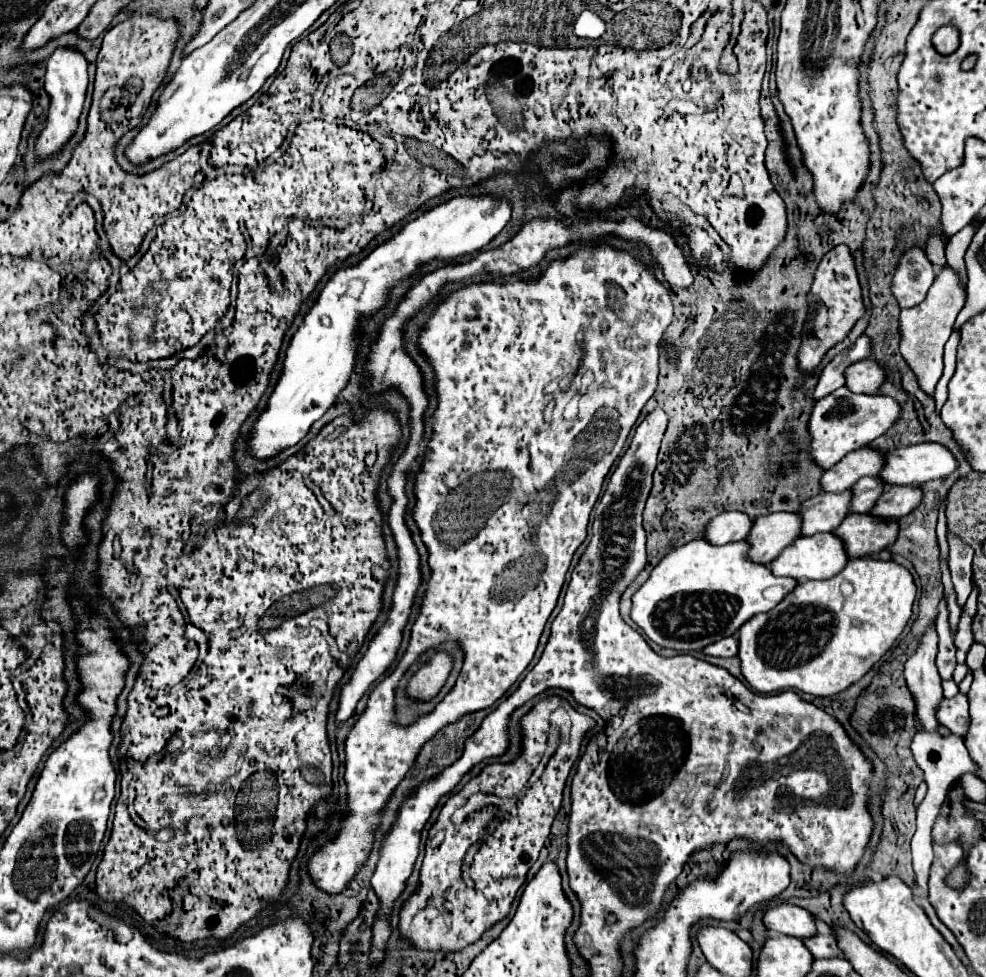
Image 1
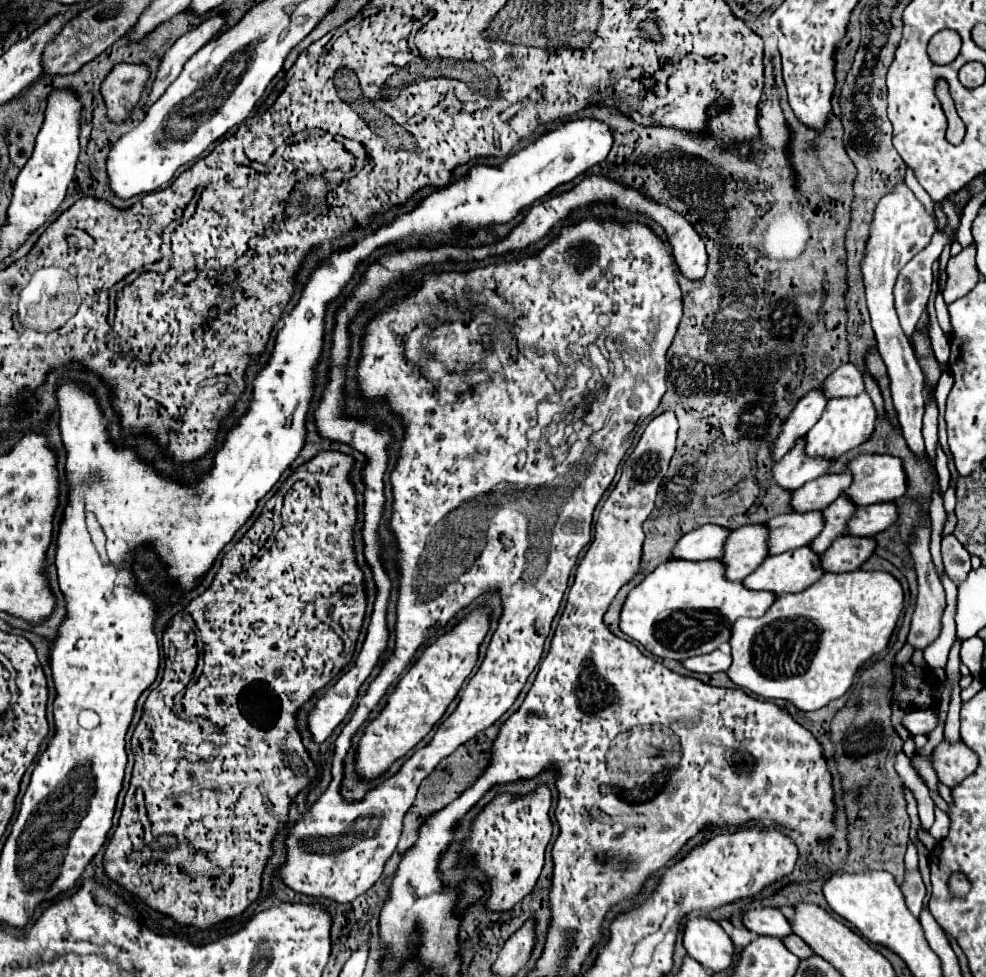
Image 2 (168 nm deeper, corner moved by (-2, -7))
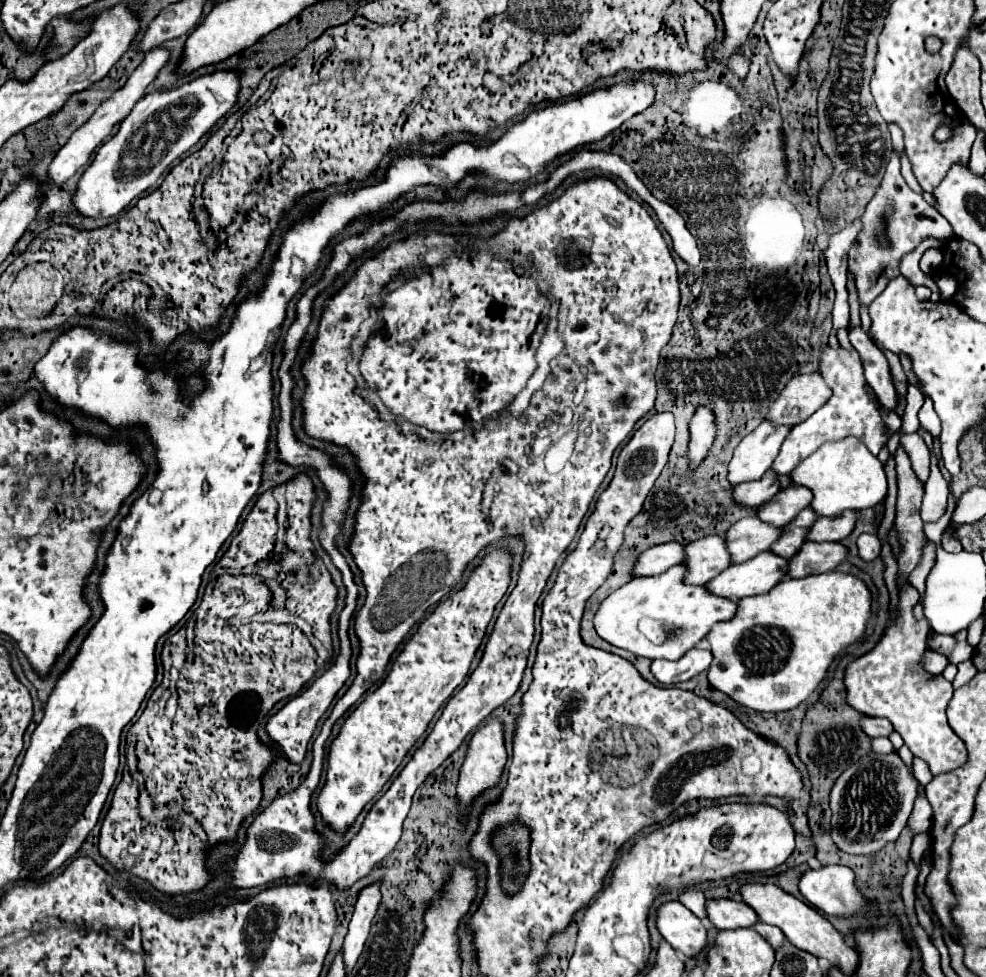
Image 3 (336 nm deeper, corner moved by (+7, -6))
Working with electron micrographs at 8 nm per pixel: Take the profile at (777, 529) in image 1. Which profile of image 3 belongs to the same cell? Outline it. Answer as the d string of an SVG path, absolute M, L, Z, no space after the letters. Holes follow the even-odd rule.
M716 535L688 543L684 551L684 567L686 585L706 585L712 577L730 567L728 551L724 549L724 539Z

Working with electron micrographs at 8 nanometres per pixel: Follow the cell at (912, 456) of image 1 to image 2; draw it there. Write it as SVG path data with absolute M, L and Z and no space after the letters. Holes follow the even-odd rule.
M861 454L851 460L847 470L853 474L853 484L845 490L845 496L859 506L893 502L907 490L903 462L897 456Z

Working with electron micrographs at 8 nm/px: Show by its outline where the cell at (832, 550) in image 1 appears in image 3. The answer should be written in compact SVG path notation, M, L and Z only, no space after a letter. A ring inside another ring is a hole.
M764 551L740 565L730 565L720 575L710 579L704 587L712 595L738 601L742 597L770 591L786 577L786 567L786 559L774 557L774 553Z

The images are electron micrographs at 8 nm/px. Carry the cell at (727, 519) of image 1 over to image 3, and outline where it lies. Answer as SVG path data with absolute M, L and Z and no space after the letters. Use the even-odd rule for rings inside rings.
M656 545L644 551L632 567L632 577L652 577L684 561L684 545Z

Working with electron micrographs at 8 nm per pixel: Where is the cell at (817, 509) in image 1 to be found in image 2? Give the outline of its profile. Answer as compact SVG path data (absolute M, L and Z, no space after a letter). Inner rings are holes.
M787 512L767 522L771 530L769 554L781 554L785 550L795 550L813 542L825 526L823 512Z

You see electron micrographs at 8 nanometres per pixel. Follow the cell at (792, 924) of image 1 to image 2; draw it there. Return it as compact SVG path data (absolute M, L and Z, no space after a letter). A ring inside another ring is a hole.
M757 908L757 910L749 910L743 916L743 924L751 932L755 932L759 936L787 938L789 934L793 934L793 928L791 928L789 920L777 908Z

